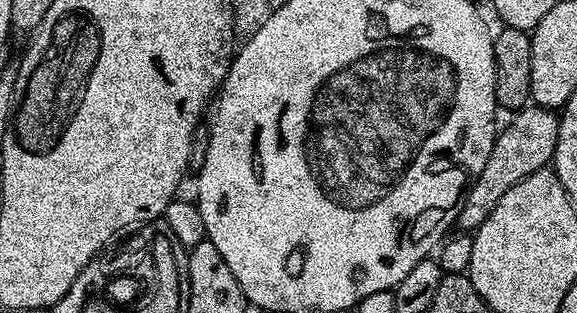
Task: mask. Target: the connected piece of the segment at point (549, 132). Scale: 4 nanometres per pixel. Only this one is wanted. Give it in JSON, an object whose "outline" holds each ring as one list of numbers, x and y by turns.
{"outline":[[528,106,520,108,507,125,502,125,496,135,495,145,489,154,489,162,485,162,485,170,471,183,466,197,459,209,458,227,474,230,480,228,489,218,489,214,505,198,505,194,517,182,529,178,537,170,548,167,554,161,557,134,559,133,559,116,550,108]]}

